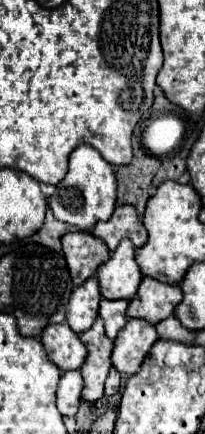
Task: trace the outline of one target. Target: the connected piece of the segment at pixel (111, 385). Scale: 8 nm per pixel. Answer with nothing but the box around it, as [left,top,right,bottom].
[104,367,120,395]

